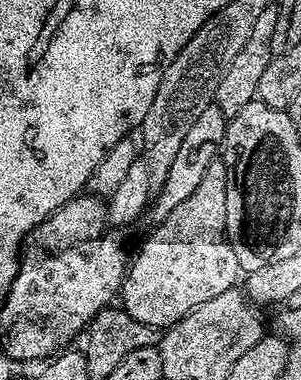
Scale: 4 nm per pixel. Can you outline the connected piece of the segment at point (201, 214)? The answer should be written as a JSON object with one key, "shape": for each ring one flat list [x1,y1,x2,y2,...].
{"shape":[[221,160,210,162,205,168,205,176,201,176,201,184,182,204,177,204,165,220,154,227,155,231,147,238,147,243,139,250,139,255,130,259,127,276,123,280,121,306,133,320,141,320,141,324,149,324,166,328,175,326,189,312,196,310,205,300,213,300,213,296,221,296,221,292,232,289,241,278,239,261,227,241,227,225,225,224,225,200,227,199,227,165]]}

